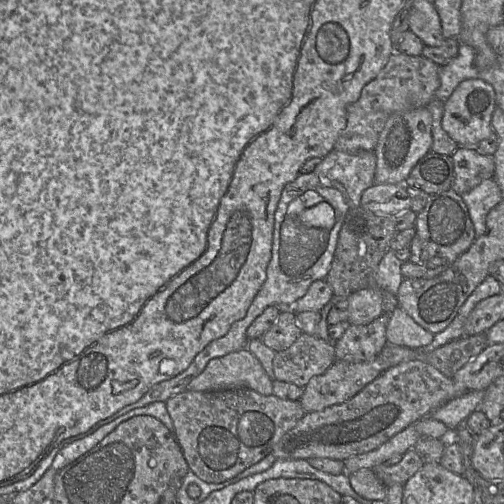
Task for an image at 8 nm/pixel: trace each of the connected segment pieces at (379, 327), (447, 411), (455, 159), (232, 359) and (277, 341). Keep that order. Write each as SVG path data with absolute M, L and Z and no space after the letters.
M383 313L366 325L346 325L343 335L334 342L336 360L371 361L387 344L386 325L390 314Z
M470 390L447 402L427 417L444 423L450 430L455 430L464 424L471 413L479 410L483 401L484 392Z
M458 147L451 160L454 167L452 188L460 196L494 177L494 157L479 154L475 147Z
M247 348L211 359L203 372L189 383L187 391L211 392L232 388L273 394L272 379Z
M281 308L273 325L260 339L264 345L279 352L291 346L301 333L294 311L290 308Z

